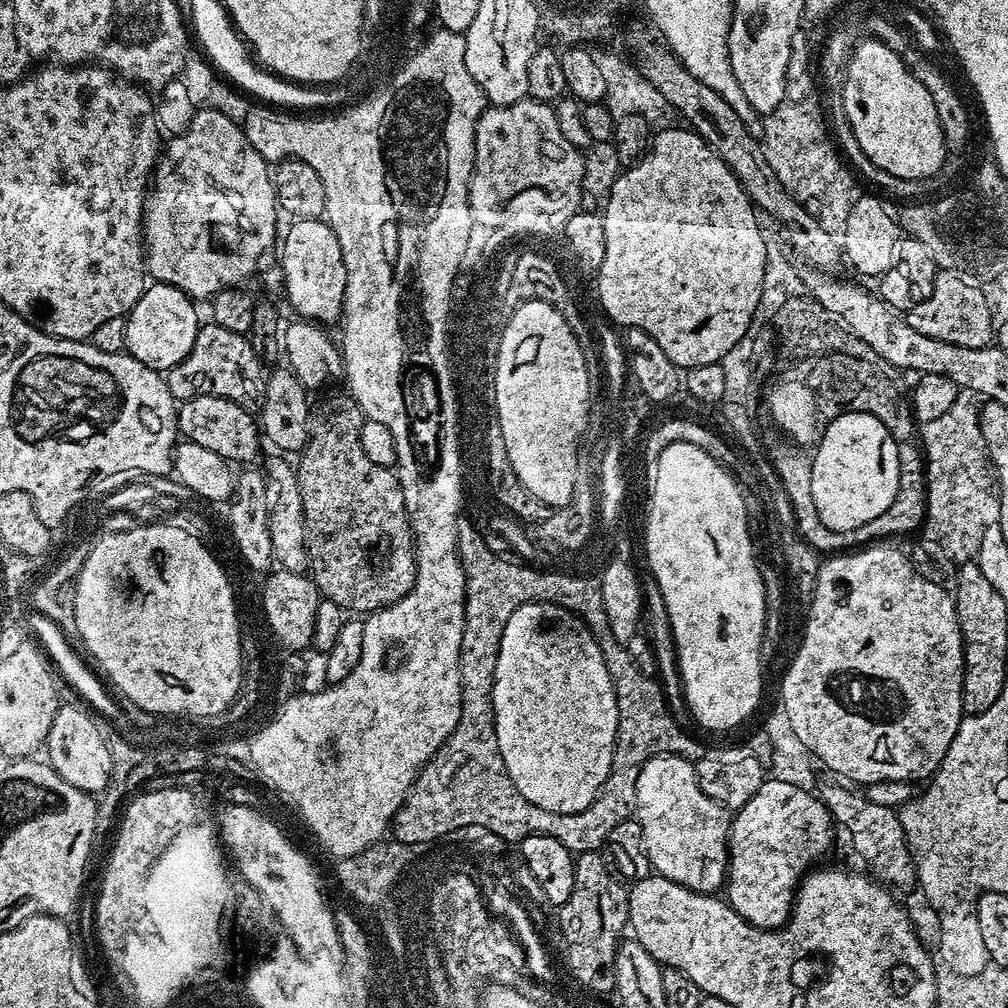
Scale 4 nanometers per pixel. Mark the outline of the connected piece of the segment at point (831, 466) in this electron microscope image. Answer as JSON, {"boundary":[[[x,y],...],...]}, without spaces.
{"boundary":[[[845,412],[819,437],[813,458],[814,506],[830,530],[848,531],[878,518],[898,494],[900,444],[890,430],[865,412]]]}

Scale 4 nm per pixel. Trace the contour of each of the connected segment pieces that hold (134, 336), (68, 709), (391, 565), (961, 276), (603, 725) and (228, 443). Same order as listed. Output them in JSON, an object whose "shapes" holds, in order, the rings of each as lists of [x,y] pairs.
{"shapes":[[[[149,283],[126,317],[128,355],[142,362],[142,366],[161,374],[178,366],[178,362],[190,354],[190,346],[194,346],[194,338],[202,323],[202,317],[196,313],[195,306],[193,297],[178,290],[178,286]]],[[[70,705],[61,706],[56,711],[46,741],[46,753],[48,752],[46,760],[59,776],[70,782],[70,786],[86,793],[99,794],[108,786],[111,774],[108,740],[100,733],[99,726],[84,711],[83,707],[75,708]]],[[[343,395],[332,396],[311,409],[308,441],[303,452],[299,453],[300,465],[295,465],[294,475],[302,494],[308,572],[318,586],[321,597],[349,613],[371,614],[398,602],[414,586],[414,537],[408,523],[404,488],[399,475],[392,468],[383,468],[366,458],[360,437],[365,414],[351,395]]],[[[963,267],[939,269],[934,278],[934,290],[930,290],[930,298],[914,306],[906,315],[910,326],[914,326],[918,334],[926,334],[926,338],[938,338],[938,342],[954,342],[954,346],[986,348],[993,343],[993,314],[987,305],[981,281],[976,281],[966,271]]],[[[527,604],[518,606],[518,610],[510,614],[510,622],[506,622],[506,630],[502,630],[502,642],[496,659],[496,673],[492,679],[492,717],[496,723],[498,750],[502,750],[502,762],[506,762],[506,770],[514,786],[518,786],[522,798],[534,802],[534,806],[542,806],[542,810],[550,810],[558,814],[581,812],[586,810],[586,806],[594,803],[601,786],[612,772],[612,755],[618,730],[618,702],[612,679],[606,670],[602,650],[596,639],[592,637],[592,631],[588,625],[579,616],[573,612],[567,612],[557,604]]],[[[199,396],[183,401],[176,413],[176,427],[184,440],[194,442],[198,446],[206,446],[206,450],[214,450],[233,465],[248,466],[260,452],[262,433],[253,413],[248,412],[238,402],[230,402],[217,396]]]]}

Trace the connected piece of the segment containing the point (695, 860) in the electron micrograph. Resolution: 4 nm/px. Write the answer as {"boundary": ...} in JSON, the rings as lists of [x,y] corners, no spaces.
{"boundary":[[[671,754],[649,758],[638,774],[634,819],[642,826],[648,861],[659,875],[695,892],[716,894],[725,887],[732,816],[696,785],[693,761]]]}

